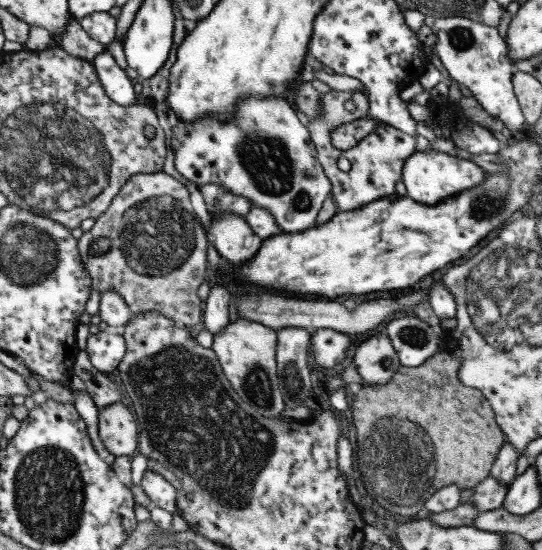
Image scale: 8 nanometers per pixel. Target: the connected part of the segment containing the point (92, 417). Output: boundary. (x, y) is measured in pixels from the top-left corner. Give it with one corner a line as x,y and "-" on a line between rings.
70,389
72,396
74,397
73,406
78,412
78,415
84,420
86,424
86,431
91,443
91,446
95,449
97,456
107,465
111,465
115,458
107,449
103,446
103,443
98,437
98,408
95,406
91,397
87,394
87,391

